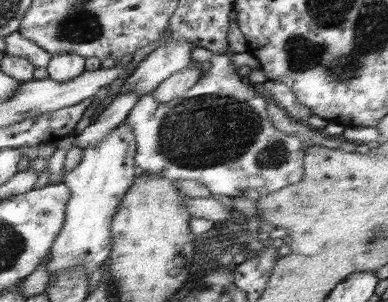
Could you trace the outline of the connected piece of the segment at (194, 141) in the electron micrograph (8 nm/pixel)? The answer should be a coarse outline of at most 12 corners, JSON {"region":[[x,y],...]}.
{"region":[[229,55],[126,120],[138,171],[226,201],[303,178]]}

